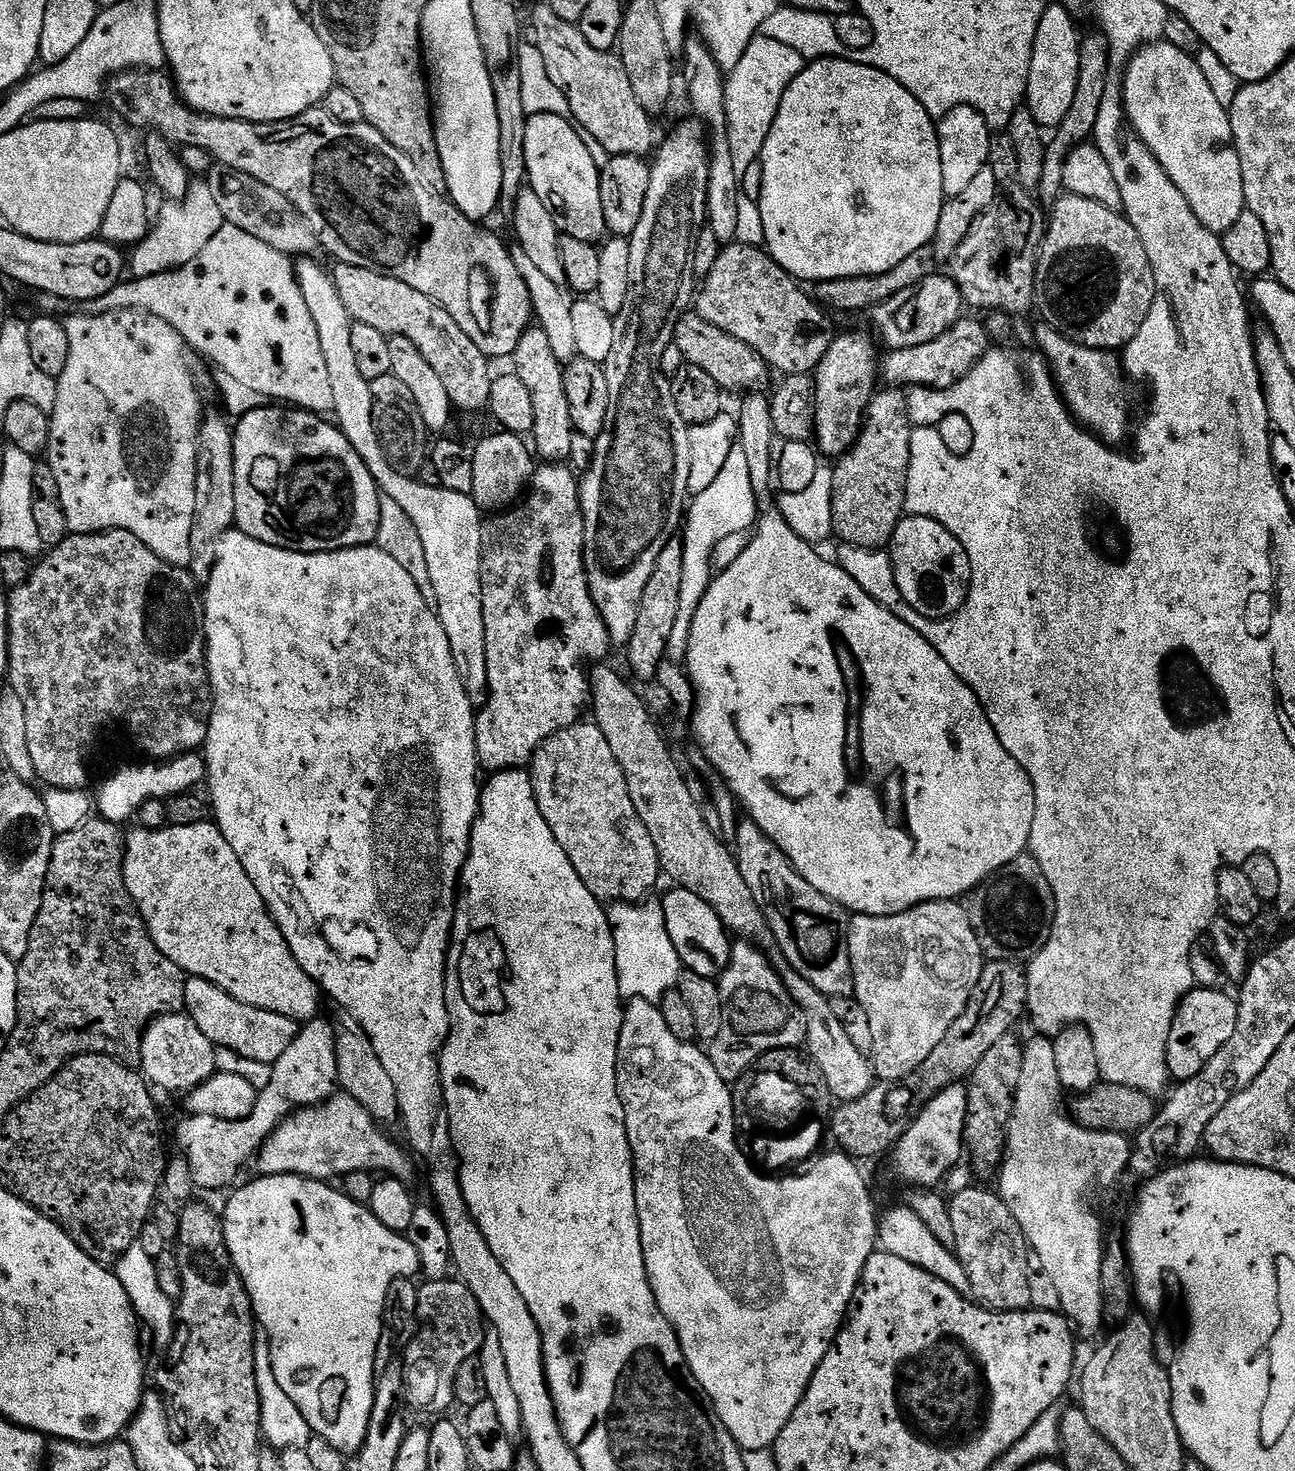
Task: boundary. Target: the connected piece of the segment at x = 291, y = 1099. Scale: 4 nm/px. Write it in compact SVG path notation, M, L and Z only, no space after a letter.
M313 1018L303 1025L304 1028L292 1041L284 1044L284 1053L279 1056L276 1063L271 1065L272 1077L270 1084L259 1091L256 1104L249 1116L240 1120L227 1120L226 1118L212 1116L210 1113L201 1111L198 1116L188 1116L180 1124L180 1144L184 1147L183 1159L188 1161L192 1171L193 1181L204 1188L220 1188L228 1184L240 1172L240 1167L251 1158L252 1155L261 1151L266 1137L268 1137L287 1116L292 1115L297 1108L303 1108L309 1102L327 1098L337 1091L340 1071L336 1065L336 1037L337 1029L332 1029L328 1020Z

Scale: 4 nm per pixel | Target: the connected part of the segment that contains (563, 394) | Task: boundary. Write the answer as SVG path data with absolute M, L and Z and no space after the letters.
M530 326L524 332L514 352L520 359L519 369L532 390L532 428L536 431L534 444L540 448L568 448L572 444L572 407L568 401L568 381L565 365L560 364L551 349L550 339L540 326Z

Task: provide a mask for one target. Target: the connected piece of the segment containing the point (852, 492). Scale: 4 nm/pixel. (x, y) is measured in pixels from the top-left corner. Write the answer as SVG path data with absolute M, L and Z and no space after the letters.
M896 386L877 391L868 403L868 414L856 443L832 468L832 512L840 512L840 524L852 524L860 540L891 541L906 512L910 438L914 425L908 416L908 397L900 391Z

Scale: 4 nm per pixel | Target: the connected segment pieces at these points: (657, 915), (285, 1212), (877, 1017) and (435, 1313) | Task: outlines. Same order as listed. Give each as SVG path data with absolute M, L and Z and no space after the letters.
M659 901L646 902L628 909L616 922L616 969L620 974L621 993L628 998L640 998L648 991L659 993L661 990L675 989L682 971L681 953L666 919L665 907Z
M281 1172L279 1174L260 1174L257 1180L252 1180L249 1184L244 1184L232 1197L228 1200L228 1205L225 1206L224 1212L222 1211L222 1219L224 1221L224 1237L228 1243L228 1249L232 1255L232 1260L236 1264L236 1269L240 1272L240 1277L244 1280L244 1287L248 1290L248 1297L252 1299L252 1310L253 1313L261 1324L268 1330L266 1331L266 1337L271 1344L271 1362L273 1370L276 1372L277 1382L280 1384L282 1390L288 1392L290 1398L297 1401L301 1408L306 1410L308 1421L314 1426L315 1431L320 1430L328 1431L329 1436L334 1438L343 1438L346 1441L350 1450L358 1450L364 1445L364 1439L368 1433L368 1427L370 1426L370 1414L372 1413L372 1407L374 1406L374 1398L376 1397L376 1377L378 1375L378 1363L376 1364L376 1356L378 1360L378 1353L381 1351L382 1345L380 1346L380 1335L386 1332L384 1327L384 1307L386 1306L386 1294L390 1290L390 1286L401 1274L412 1274L412 1271L421 1267L419 1250L416 1249L413 1241L407 1236L399 1236L398 1233L392 1229L385 1221L381 1220L375 1212L372 1211L371 1207L367 1203L359 1204L352 1196L347 1196L344 1192L339 1192L336 1188L331 1188L331 1183L325 1182L320 1178L313 1178L311 1176L302 1176L295 1172Z
M931 898L925 900L915 906L909 907L907 910L896 910L893 916L856 916L851 917L848 925L848 949L850 950L850 958L852 959L851 975L856 976L856 992L855 999L860 1001L868 1018L872 1022L872 1048L876 1052L876 1060L874 1056L874 1072L880 1078L899 1078L907 1076L909 1072L913 1072L922 1062L926 1062L926 1058L930 1058L930 1050L934 1050L934 1046L938 1046L938 1042L942 1042L942 1038L946 1038L946 1030L950 1030L950 1026L962 1014L962 1010L968 1004L968 999L972 997L973 990L976 989L976 983L980 981L981 974L984 973L986 963L986 955L984 956L984 948L980 945L980 940L976 937L976 932L972 929L972 920L968 917L968 912L956 900L946 900L950 898Z
M432 1278L438 1280L432 1280L429 1284L421 1283L419 1285L420 1293L418 1294L418 1308L414 1313L415 1319L418 1321L418 1327L411 1333L412 1341L408 1344L408 1349L402 1353L402 1359L404 1361L404 1377L406 1378L406 1394L404 1395L405 1401L413 1409L424 1410L424 1408L429 1408L432 1412L440 1412L436 1414L444 1414L448 1407L454 1404L455 1397L455 1379L458 1378L458 1370L460 1367L464 1366L466 1360L473 1357L476 1353L481 1351L484 1344L484 1337L486 1335L486 1317L484 1315L484 1308L478 1302L478 1298L474 1298L474 1290L470 1290L470 1286L464 1283L463 1280L459 1278L453 1278L453 1280L442 1280L446 1278Z

